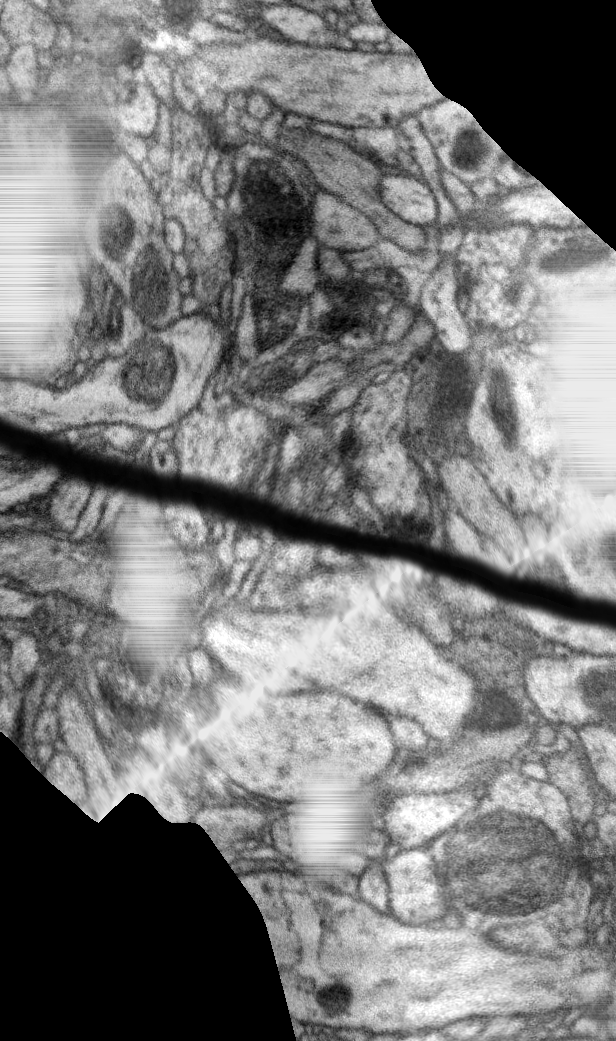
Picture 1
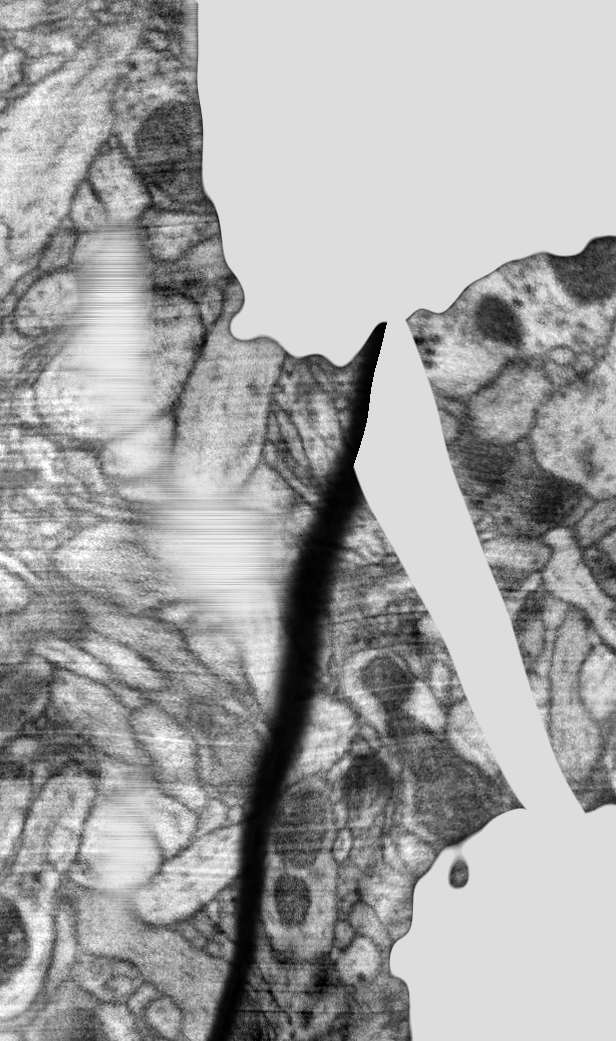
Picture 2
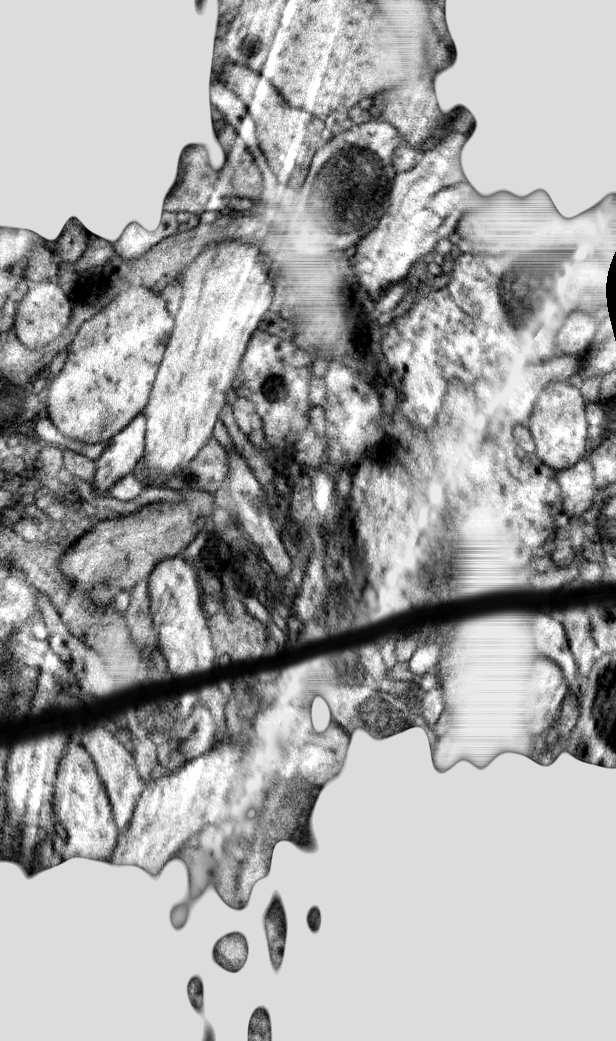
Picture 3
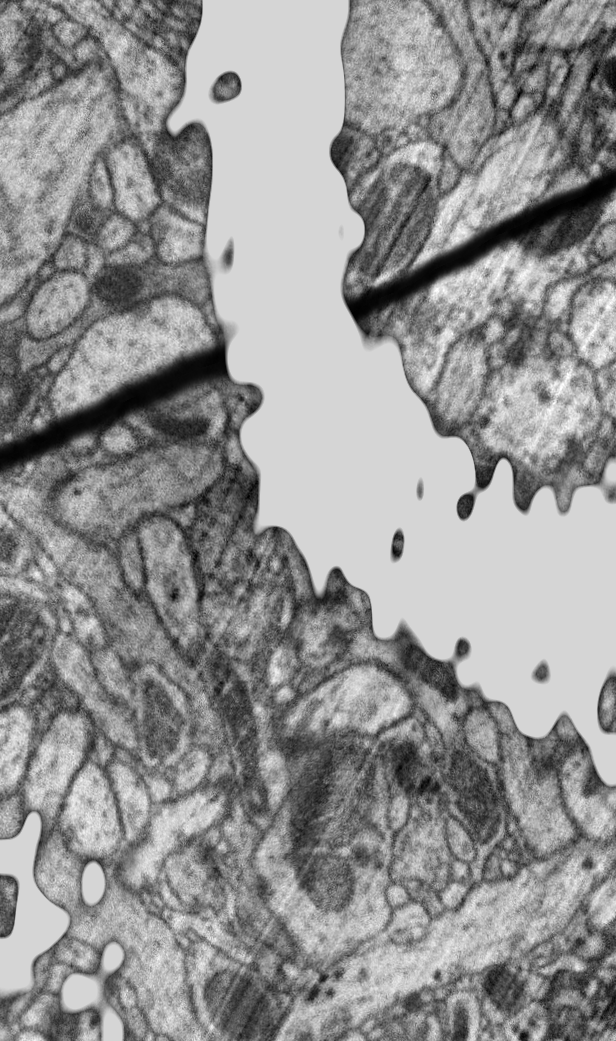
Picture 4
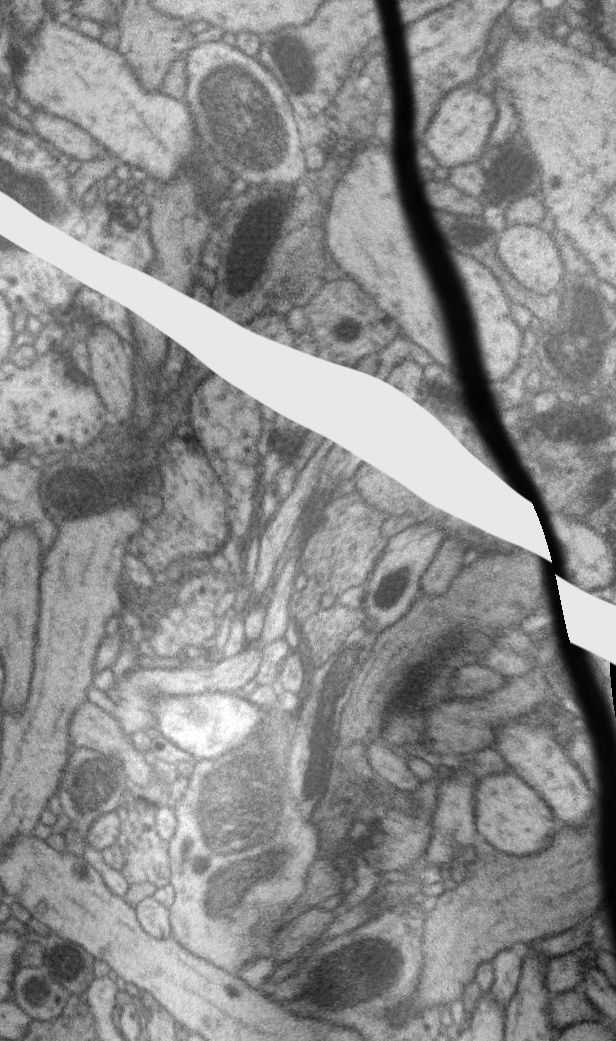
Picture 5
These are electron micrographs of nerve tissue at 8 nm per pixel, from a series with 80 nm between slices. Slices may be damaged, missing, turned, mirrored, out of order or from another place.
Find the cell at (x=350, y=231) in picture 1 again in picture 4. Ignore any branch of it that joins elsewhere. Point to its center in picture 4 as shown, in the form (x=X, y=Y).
(x=480, y=732)

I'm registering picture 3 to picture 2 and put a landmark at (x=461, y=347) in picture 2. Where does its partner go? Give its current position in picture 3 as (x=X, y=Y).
(x=421, y=376)

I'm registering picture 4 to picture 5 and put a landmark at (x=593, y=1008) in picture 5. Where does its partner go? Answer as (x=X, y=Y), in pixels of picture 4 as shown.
(x=28, y=1012)

